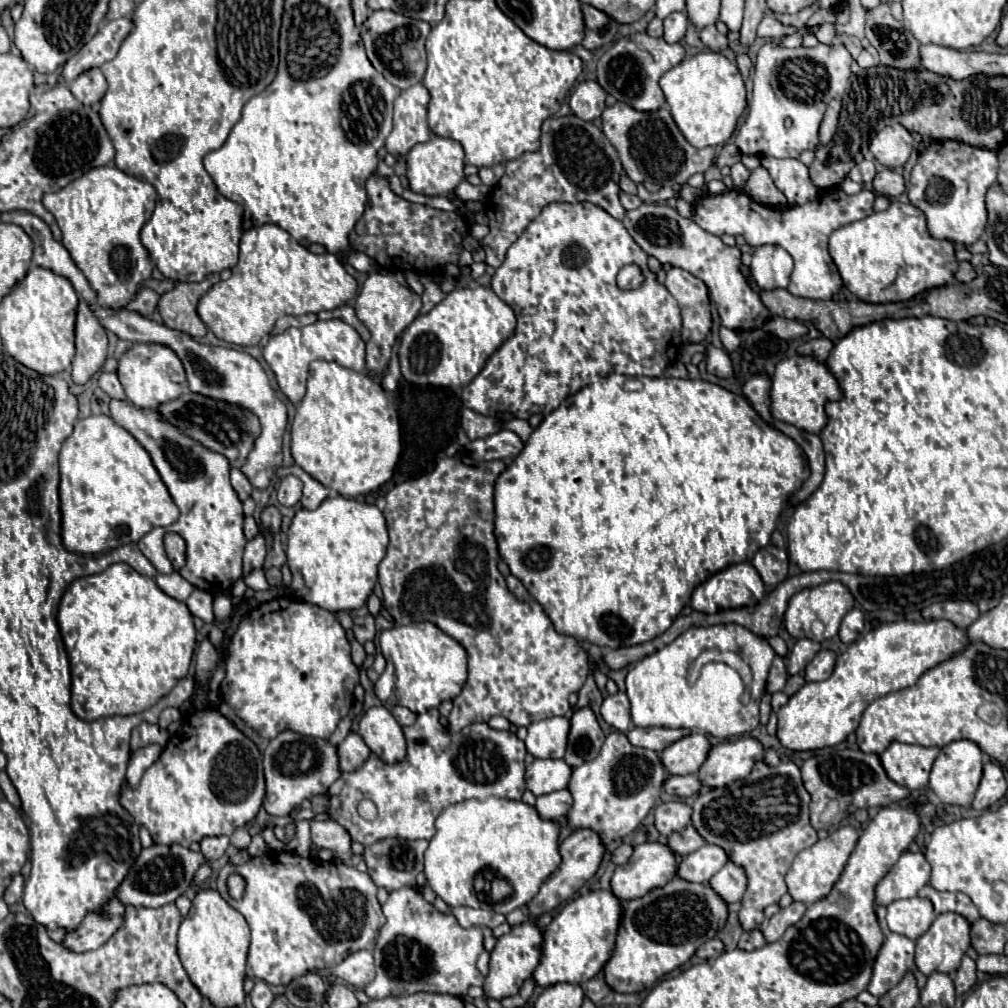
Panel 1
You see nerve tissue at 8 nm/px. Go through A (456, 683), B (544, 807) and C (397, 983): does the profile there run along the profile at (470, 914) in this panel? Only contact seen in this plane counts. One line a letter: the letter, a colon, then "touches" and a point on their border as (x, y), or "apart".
A: apart
B: apart
C: touches (456, 918)

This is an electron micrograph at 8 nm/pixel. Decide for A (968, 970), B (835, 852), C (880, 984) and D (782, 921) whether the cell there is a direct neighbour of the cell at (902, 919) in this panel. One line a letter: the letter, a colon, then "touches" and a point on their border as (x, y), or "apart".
A: apart
B: apart
C: touches (900, 934)
D: apart

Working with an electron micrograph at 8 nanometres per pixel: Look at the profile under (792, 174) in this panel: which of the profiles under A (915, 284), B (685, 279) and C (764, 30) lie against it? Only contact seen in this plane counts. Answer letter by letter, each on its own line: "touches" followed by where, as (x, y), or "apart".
A: apart
B: apart
C: apart

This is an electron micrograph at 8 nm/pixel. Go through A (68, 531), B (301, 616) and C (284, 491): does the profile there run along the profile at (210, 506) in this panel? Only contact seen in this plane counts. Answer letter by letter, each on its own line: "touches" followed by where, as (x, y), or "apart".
A: touches (157, 472)
B: apart
C: apart

